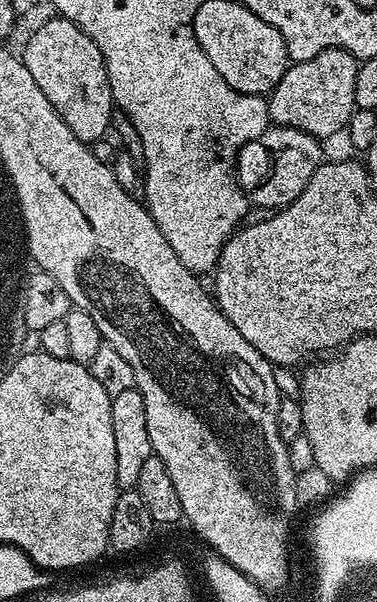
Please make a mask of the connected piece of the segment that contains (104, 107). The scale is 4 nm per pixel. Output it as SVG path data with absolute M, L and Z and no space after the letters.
M52 18L45 20L29 36L23 51L23 63L31 70L31 78L47 94L47 102L71 126L71 134L84 144L93 146L100 141L109 123L113 120L115 105L111 86L107 78L107 70L103 62L103 54L99 54L99 46L91 42L91 38L75 22Z

